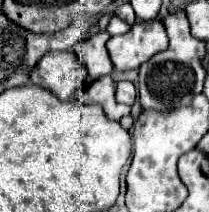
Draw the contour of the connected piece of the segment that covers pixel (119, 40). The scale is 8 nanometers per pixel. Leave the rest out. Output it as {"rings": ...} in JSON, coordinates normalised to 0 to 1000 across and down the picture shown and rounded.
{"rings":[[[651,99],[612,156],[545,165],[507,203],[545,325],[660,325],[727,259],[804,222],[804,175],[775,99]]]}

